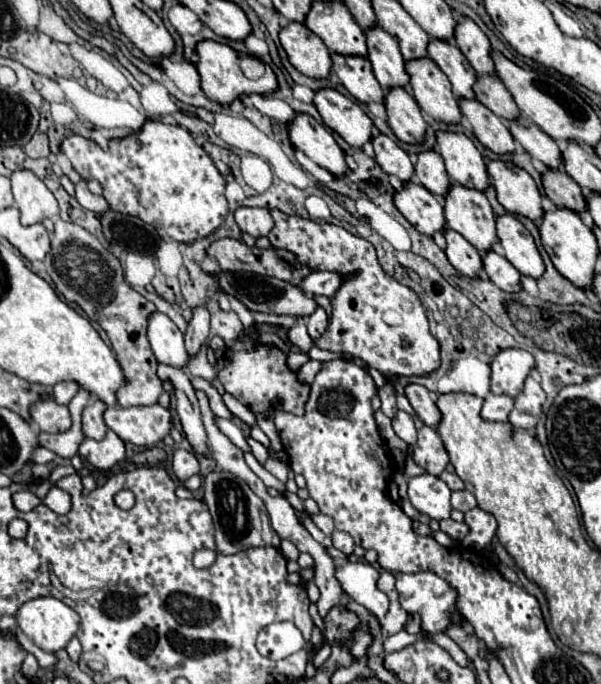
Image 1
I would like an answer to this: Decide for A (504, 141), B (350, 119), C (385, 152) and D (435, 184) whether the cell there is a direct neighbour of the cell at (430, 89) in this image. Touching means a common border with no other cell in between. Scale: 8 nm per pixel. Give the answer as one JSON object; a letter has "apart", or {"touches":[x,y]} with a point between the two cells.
{"A":{"touches":[460,109]},"B":"apart","C":"apart","D":"apart"}

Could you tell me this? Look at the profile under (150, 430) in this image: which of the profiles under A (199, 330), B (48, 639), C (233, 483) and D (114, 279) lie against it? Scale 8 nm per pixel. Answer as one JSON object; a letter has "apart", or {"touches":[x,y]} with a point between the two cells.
{"A":"apart","B":"apart","C":"apart","D":{"touches":[136,405]}}

